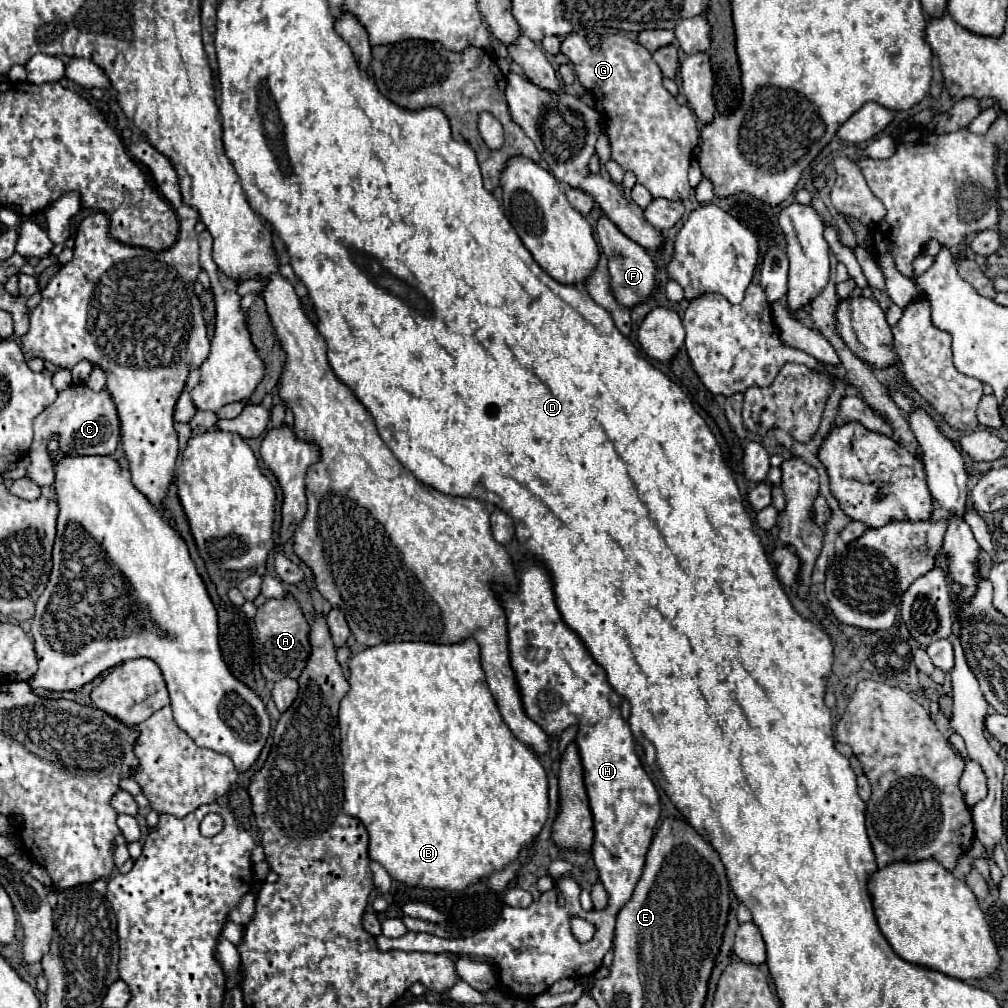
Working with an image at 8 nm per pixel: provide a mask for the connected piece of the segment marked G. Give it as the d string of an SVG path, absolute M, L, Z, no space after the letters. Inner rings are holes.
M570 33L562 41L562 53L572 61L580 83L592 89L596 99L602 103L606 113L606 133L612 143L612 159L622 165L624 171L634 171L638 183L642 183L652 197L664 197L672 201L682 201L690 193L688 167L692 159L692 149L700 141L700 131L696 115L688 105L678 105L676 97L670 95L662 85L662 71L652 59L652 55L640 45L622 35L606 35L600 47L590 47L582 33Z

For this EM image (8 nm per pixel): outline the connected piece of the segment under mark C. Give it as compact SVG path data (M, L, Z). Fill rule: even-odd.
M74 383L64 391L58 391L56 401L46 407L34 419L34 441L30 447L30 479L34 479L40 487L54 483L54 459L48 453L48 441L52 437L60 439L58 451L60 455L112 455L120 443L120 419L116 405L106 389L92 391L84 383Z

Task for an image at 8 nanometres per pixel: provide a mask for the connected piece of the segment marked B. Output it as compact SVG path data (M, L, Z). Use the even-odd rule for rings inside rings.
M474 639L456 645L436 643L382 643L368 647L350 659L350 691L340 701L338 729L340 729L340 751L342 751L342 779L344 779L344 811L358 817L370 835L370 859L380 863L392 879L422 889L450 889L462 891L472 883L488 879L492 873L502 871L520 857L520 851L530 847L542 825L548 819L548 777L530 747L518 741L508 725L504 723L496 701L486 685L486 677L480 665L480 647Z

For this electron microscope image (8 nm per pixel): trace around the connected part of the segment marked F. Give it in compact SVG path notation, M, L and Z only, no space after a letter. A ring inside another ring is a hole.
M600 217L596 223L596 235L598 235L598 243L602 247L602 251L608 257L608 267L610 267L610 277L612 277L612 291L616 295L616 299L626 305L632 307L640 301L644 301L652 289L654 289L654 261L650 259L648 251L644 247L640 247L638 243L634 243L632 239L628 239L608 217Z

